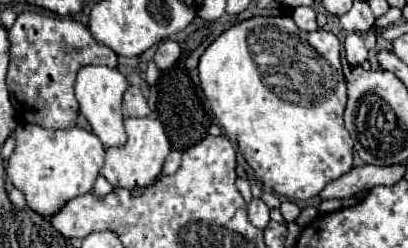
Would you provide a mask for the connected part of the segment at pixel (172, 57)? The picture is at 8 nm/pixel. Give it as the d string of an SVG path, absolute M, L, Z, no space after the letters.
M164 41L164 43L158 47L156 55L154 55L154 63L156 63L156 67L158 67L160 71L168 71L168 69L178 61L178 57L180 57L180 47L178 47L178 43L176 43L176 41Z

